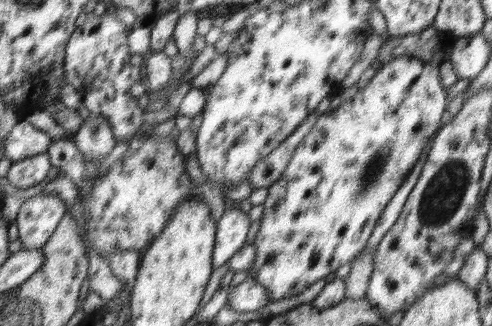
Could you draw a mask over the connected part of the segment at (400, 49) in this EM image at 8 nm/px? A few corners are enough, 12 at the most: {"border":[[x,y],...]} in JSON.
{"border":[[432,25],[391,36],[377,59],[388,64],[409,56],[440,66],[456,40]]}

